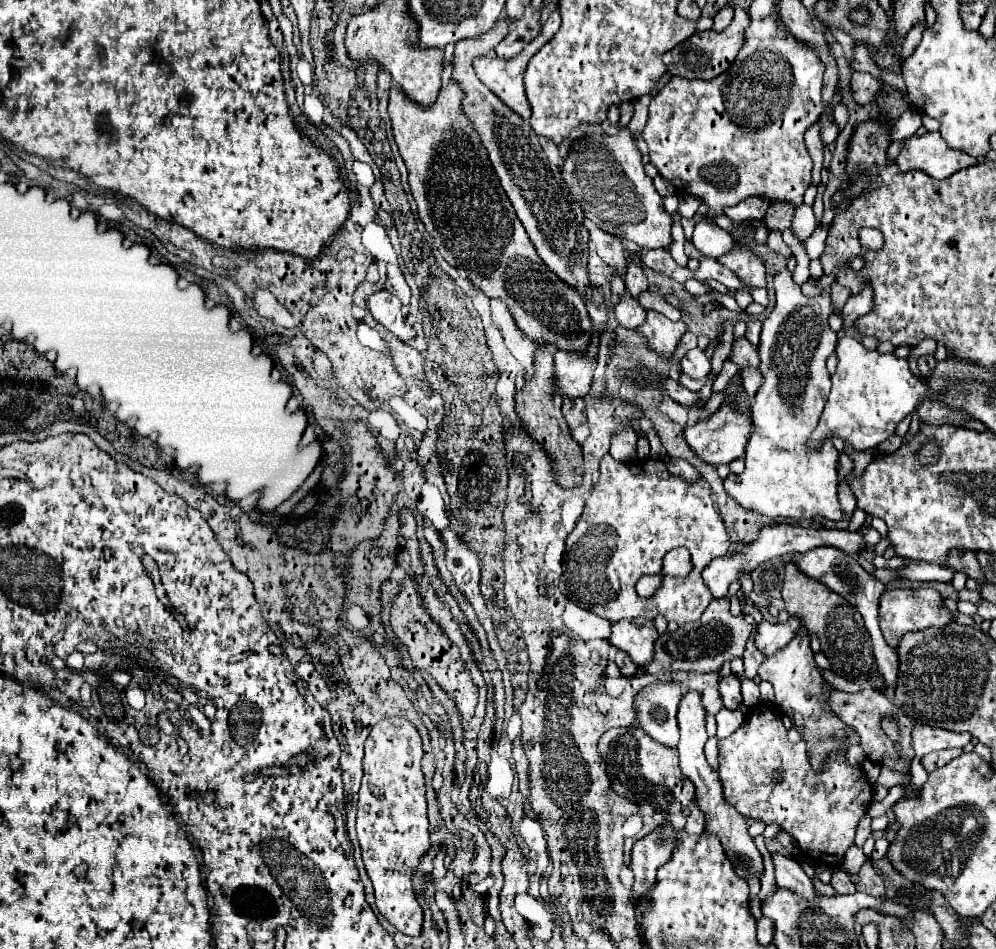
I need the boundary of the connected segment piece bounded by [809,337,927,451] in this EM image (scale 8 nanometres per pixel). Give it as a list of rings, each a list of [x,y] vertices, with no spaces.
[[[843,337],[835,351],[837,371],[831,375],[831,393],[809,445],[817,447],[825,437],[839,435],[855,449],[873,449],[885,441],[895,431],[897,423],[905,415],[911,415],[911,411],[925,399],[927,381],[909,371],[907,359],[897,359],[893,353],[881,355],[877,351],[867,351],[861,341],[853,337]]]

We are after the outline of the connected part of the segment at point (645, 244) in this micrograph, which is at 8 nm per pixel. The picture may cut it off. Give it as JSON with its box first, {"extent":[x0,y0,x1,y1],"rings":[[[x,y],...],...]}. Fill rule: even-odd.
{"extent":[561,127,671,249],"rings":[[[627,127],[619,129],[615,135],[577,139],[561,165],[561,173],[585,217],[599,229],[619,239],[633,241],[641,249],[669,247],[671,217],[663,209],[663,197],[657,193],[653,179],[643,171],[641,153],[633,145]]]}

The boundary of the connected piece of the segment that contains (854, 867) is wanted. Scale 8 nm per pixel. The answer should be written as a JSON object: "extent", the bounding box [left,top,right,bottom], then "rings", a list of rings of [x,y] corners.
{"extent":[840,845,867,875],"rings":[[[856,845],[851,846],[846,852],[840,864],[840,869],[850,875],[858,874],[862,865],[866,862],[867,856]]]}

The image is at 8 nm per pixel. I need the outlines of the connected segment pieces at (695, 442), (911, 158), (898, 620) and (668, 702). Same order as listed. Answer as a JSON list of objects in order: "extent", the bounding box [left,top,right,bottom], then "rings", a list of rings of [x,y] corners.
[{"extent":[685,403,751,465],"rings":[[[723,403],[721,409],[713,417],[701,419],[695,427],[685,429],[685,441],[695,451],[695,455],[701,461],[709,463],[709,465],[729,465],[731,461],[743,457],[749,437],[751,437],[751,421],[749,421],[749,417],[739,415],[727,403]]]},{"extent":[897,133,977,179],"rings":[[[925,133],[923,137],[913,135],[905,141],[903,151],[897,157],[897,165],[901,171],[921,169],[929,173],[933,179],[945,179],[965,167],[977,165],[977,159],[971,155],[947,147],[941,133]]]},{"extent":[879,587,953,649],"rings":[[[919,587],[919,589],[887,589],[881,595],[879,623],[881,623],[881,631],[883,631],[887,645],[893,649],[897,647],[897,643],[905,631],[919,631],[925,627],[945,627],[951,621],[953,621],[951,613],[945,609],[939,591],[933,587],[927,587],[927,589],[923,589],[923,587]]]},{"extent":[635,681,681,747],"rings":[[[657,681],[635,695],[635,727],[643,729],[651,739],[677,747],[679,727],[677,709],[681,701],[681,685],[669,681]]]}]

